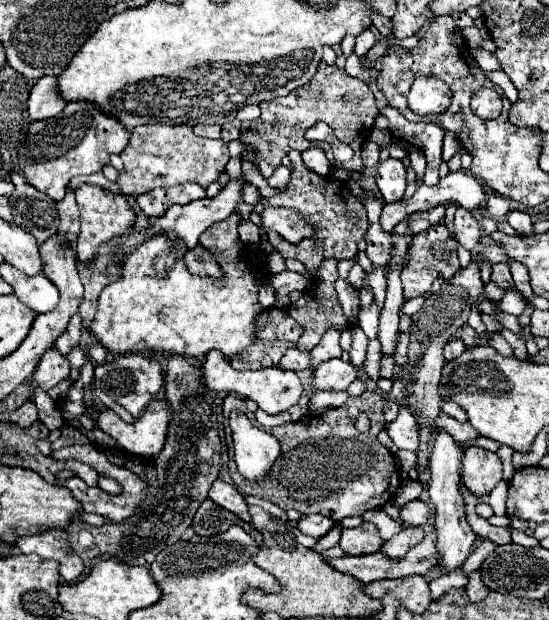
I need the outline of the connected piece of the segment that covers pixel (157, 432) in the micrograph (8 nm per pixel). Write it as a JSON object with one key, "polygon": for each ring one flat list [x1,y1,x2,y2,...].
{"polygon":[[151,401,135,423,123,421,111,409,103,409,95,423,97,429,111,435,125,451,139,457,155,457,163,449,169,419,169,405,163,401]]}

